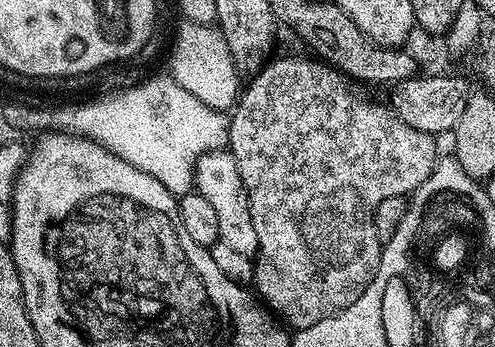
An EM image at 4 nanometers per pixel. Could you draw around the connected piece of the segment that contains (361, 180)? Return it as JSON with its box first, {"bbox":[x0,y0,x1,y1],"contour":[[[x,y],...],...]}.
{"bbox":[228,56,440,329],"contour":[[[282,56],[261,67],[250,85],[245,85],[239,95],[237,104],[229,113],[230,142],[228,151],[236,158],[236,170],[240,170],[240,178],[244,182],[244,190],[248,194],[248,206],[252,214],[252,226],[256,226],[256,242],[258,250],[254,263],[253,287],[267,308],[285,322],[291,329],[307,328],[340,310],[344,310],[374,280],[382,261],[383,241],[376,234],[374,211],[384,198],[393,196],[409,197],[418,186],[434,173],[434,165],[440,159],[440,151],[434,145],[435,137],[428,132],[421,132],[403,122],[401,116],[394,115],[385,103],[373,104],[370,100],[361,100],[348,83],[347,77],[337,69],[319,59],[305,60],[302,56]]]}

